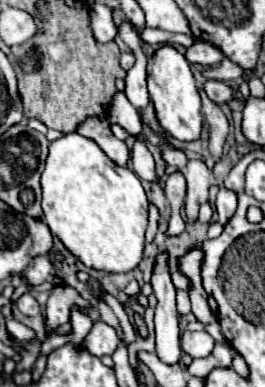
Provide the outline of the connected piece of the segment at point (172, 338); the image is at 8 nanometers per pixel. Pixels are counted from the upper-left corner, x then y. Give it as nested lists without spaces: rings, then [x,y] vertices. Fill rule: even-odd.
[[[166,254],[158,256],[158,264],[152,276],[154,294],[158,306],[154,310],[154,334],[156,334],[156,354],[166,364],[180,364],[180,330],[178,330],[178,310],[176,310],[176,288],[166,270]]]

